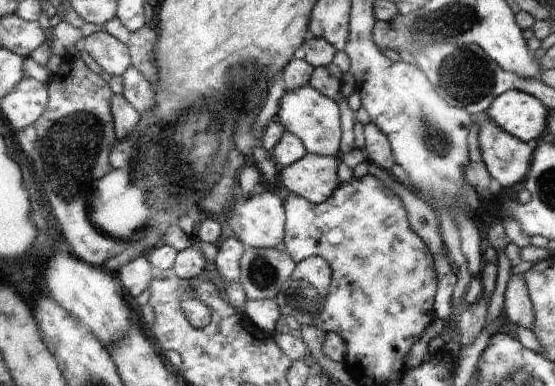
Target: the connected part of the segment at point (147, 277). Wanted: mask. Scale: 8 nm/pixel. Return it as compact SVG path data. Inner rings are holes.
M146 254L132 259L128 265L119 270L123 278L125 291L129 295L139 298L139 295L150 288L150 282L155 277L155 271Z

